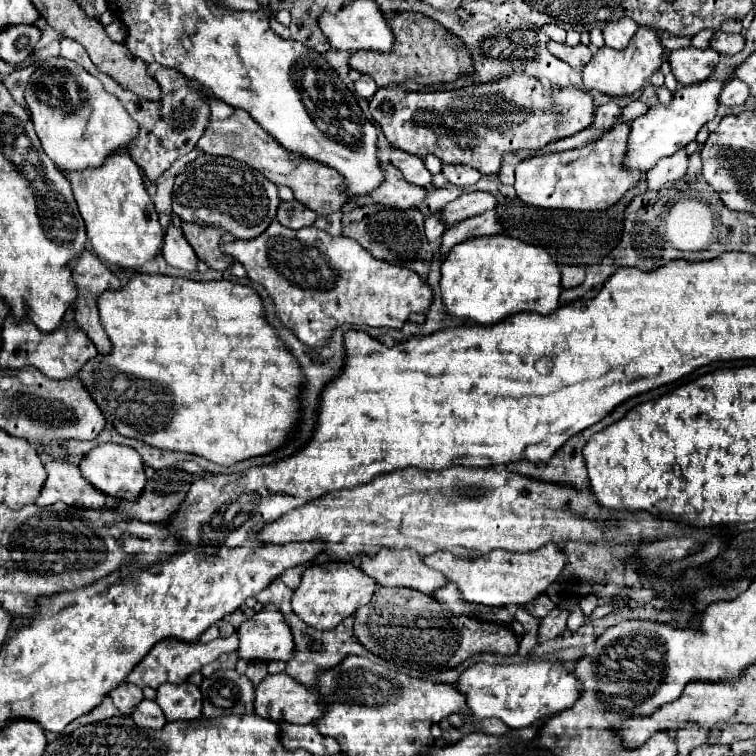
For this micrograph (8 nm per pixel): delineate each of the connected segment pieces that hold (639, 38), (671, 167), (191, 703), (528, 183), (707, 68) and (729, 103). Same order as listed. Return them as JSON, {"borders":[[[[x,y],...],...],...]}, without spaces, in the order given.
{"borders":[[[[641,26],[637,34],[631,38],[629,46],[625,50],[613,50],[613,48],[599,48],[597,54],[591,58],[591,62],[583,68],[583,84],[587,90],[597,90],[607,96],[627,96],[635,90],[641,90],[653,72],[657,72],[663,64],[665,48],[661,44],[661,36],[655,28]]],[[[679,150],[677,154],[657,162],[657,166],[647,172],[647,190],[659,190],[669,182],[679,180],[687,170],[687,160],[689,156],[685,154],[685,150]]],[[[163,684],[157,688],[157,704],[167,722],[195,720],[201,716],[201,692],[195,684]]],[[[615,124],[605,138],[579,150],[537,154],[523,160],[515,168],[517,198],[537,208],[569,208],[569,210],[607,210],[617,204],[627,190],[637,186],[643,176],[625,166],[625,146],[629,140],[629,124]]],[[[679,48],[667,56],[671,70],[679,84],[697,84],[711,76],[719,62],[719,54],[713,48]]],[[[731,78],[719,96],[719,104],[727,108],[739,108],[749,96],[749,86],[745,86],[745,82],[739,78]]]]}

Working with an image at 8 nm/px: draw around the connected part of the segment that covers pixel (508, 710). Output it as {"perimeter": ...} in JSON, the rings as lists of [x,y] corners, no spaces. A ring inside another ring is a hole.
{"perimeter":[[[521,662],[521,664],[485,664],[467,668],[459,682],[459,690],[467,694],[467,706],[473,718],[499,718],[509,728],[527,728],[535,720],[551,718],[571,708],[581,696],[581,682],[561,662]]]}

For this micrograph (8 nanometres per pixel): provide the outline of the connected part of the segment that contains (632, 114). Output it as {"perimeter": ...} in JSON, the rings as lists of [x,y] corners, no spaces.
{"perimeter":[[[633,100],[633,102],[629,102],[627,106],[623,106],[619,120],[623,120],[623,122],[631,122],[633,118],[639,118],[641,114],[645,114],[645,110],[647,110],[647,104],[645,104],[645,102],[641,102],[641,100]]]}

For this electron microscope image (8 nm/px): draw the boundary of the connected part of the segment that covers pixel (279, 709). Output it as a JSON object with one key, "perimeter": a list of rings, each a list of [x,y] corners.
{"perimeter":[[[285,672],[273,674],[257,686],[255,714],[275,722],[311,724],[321,718],[321,696]]]}

